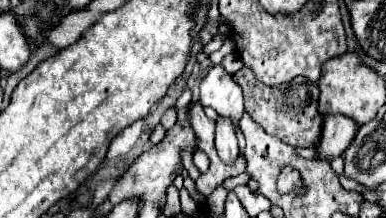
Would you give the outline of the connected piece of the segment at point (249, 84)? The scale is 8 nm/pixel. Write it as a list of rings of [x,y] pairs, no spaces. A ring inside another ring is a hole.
[[[243,67],[233,75],[233,79],[241,85],[245,95],[245,111],[251,115],[255,123],[259,123],[265,133],[281,139],[291,147],[315,147],[321,139],[323,129],[323,115],[319,113],[319,87],[317,83],[295,77],[283,85],[263,85],[249,67]]]

